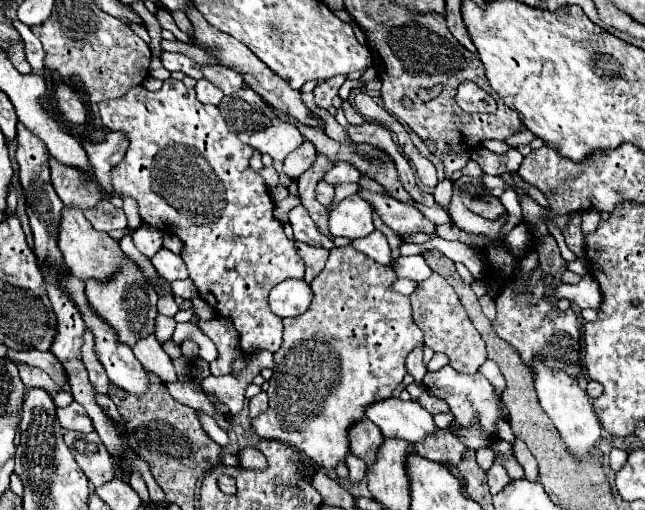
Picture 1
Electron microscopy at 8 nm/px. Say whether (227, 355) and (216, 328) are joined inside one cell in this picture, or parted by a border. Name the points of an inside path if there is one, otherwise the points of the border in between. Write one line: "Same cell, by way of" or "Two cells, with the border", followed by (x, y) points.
Same cell, by way of (223, 341)

